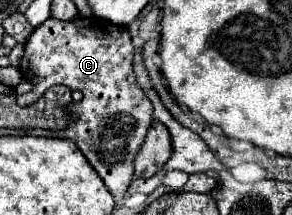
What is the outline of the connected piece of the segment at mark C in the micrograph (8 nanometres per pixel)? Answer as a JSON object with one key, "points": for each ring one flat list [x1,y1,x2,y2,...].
{"points":[[49,17,33,29,19,61,19,71,23,79,33,83,33,89,17,97,18,105,35,103,51,85,65,85,83,93,81,103,71,103,65,109,75,121,63,131,53,131,53,137,71,139,113,197,125,195,135,179,133,161,153,125,153,107,135,81,131,59,133,43,127,27,95,17,77,17,71,21]]}

